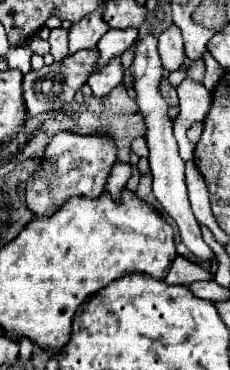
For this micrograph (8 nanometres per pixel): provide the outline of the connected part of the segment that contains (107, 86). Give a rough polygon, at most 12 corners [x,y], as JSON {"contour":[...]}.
{"contour":[[116,55],[88,79],[96,97],[106,97],[124,77]]}

